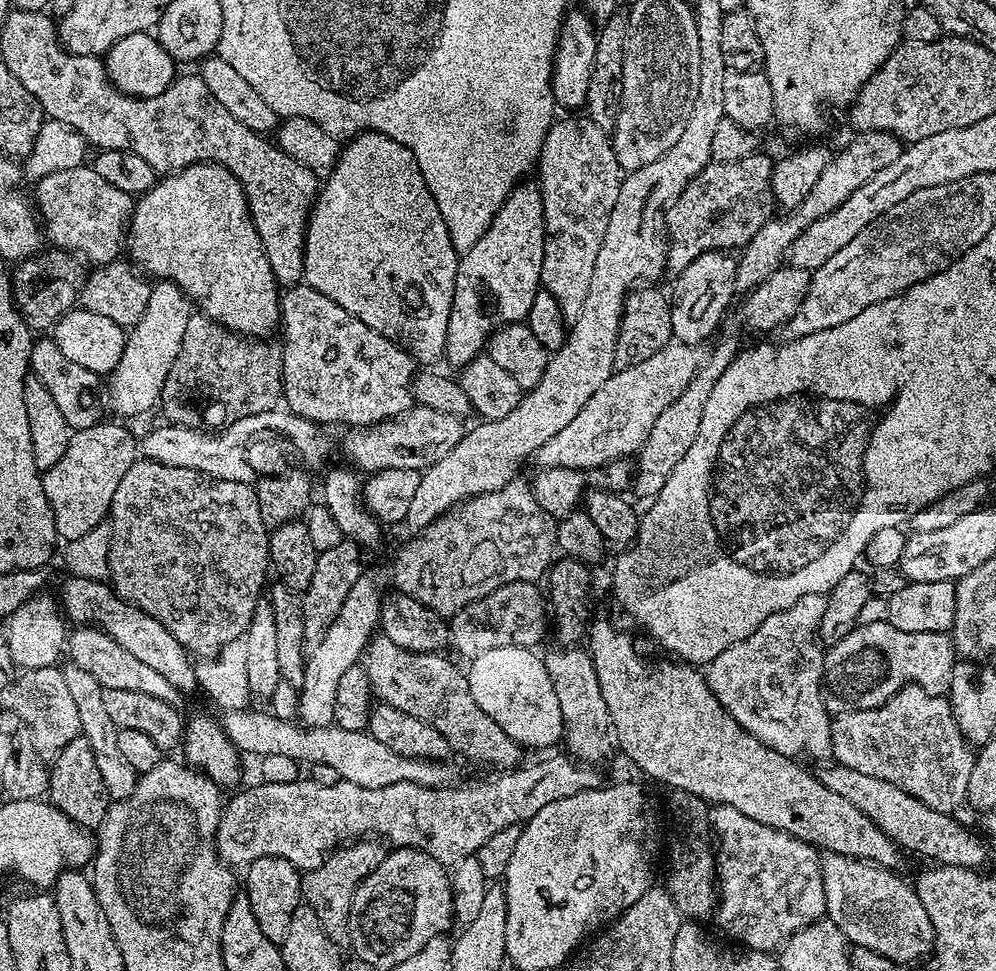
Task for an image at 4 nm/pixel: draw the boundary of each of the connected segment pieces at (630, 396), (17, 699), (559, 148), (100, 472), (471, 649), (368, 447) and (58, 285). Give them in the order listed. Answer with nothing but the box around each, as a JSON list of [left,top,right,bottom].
[[535,342,706,470],[11,667,81,762],[538,114,622,322],[43,422,138,541],[450,581,548,661],[344,406,466,474],[11,250,86,333]]

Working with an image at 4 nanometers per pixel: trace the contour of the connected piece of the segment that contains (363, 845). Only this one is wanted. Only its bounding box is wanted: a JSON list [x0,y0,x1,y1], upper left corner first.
[300,839,386,946]

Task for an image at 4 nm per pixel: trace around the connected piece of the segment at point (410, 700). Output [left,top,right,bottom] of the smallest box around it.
[362,636,521,770]

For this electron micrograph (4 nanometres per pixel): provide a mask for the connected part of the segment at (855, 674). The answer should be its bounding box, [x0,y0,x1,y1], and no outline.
[824,621,957,714]

